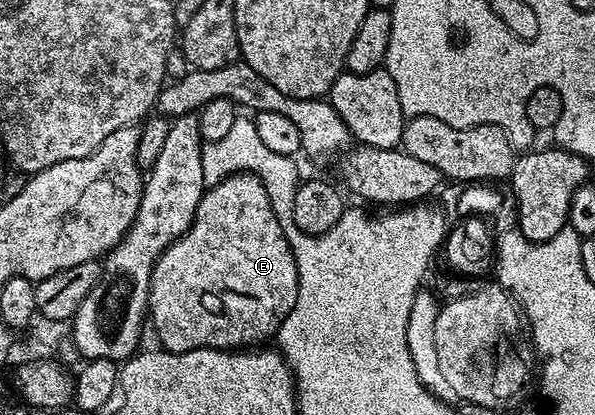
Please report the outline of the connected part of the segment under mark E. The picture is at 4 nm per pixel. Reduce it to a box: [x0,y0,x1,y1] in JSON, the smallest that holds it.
[148,173,297,352]

